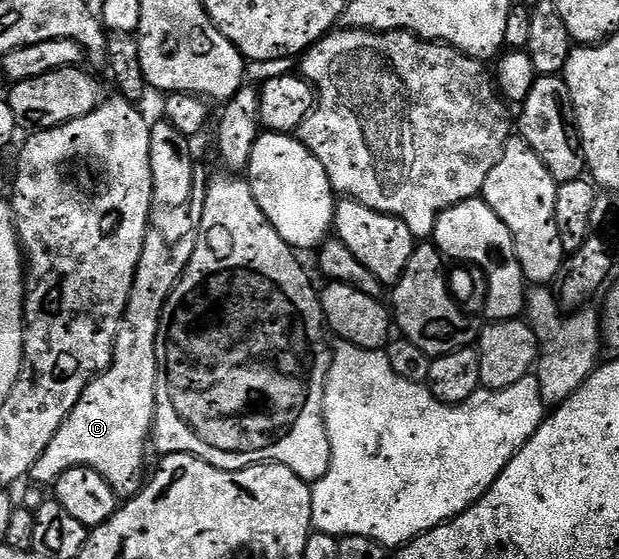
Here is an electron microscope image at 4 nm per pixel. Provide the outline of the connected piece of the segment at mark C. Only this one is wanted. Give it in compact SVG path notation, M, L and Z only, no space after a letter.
M157 228L146 231L132 292L114 341L114 359L103 374L90 381L76 408L72 408L56 436L52 436L52 444L44 448L44 456L32 464L28 475L31 483L50 488L68 468L87 466L108 480L119 499L129 500L142 489L142 469L146 466L146 446L148 450L158 395L156 336L168 296L182 279L193 251L193 237L169 242Z

